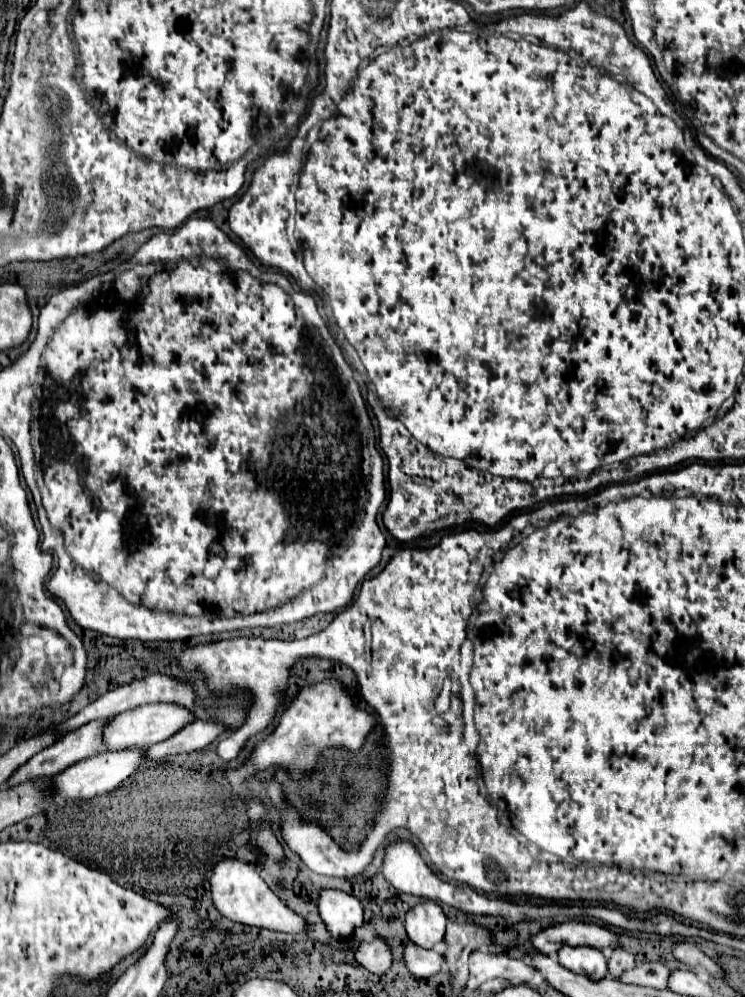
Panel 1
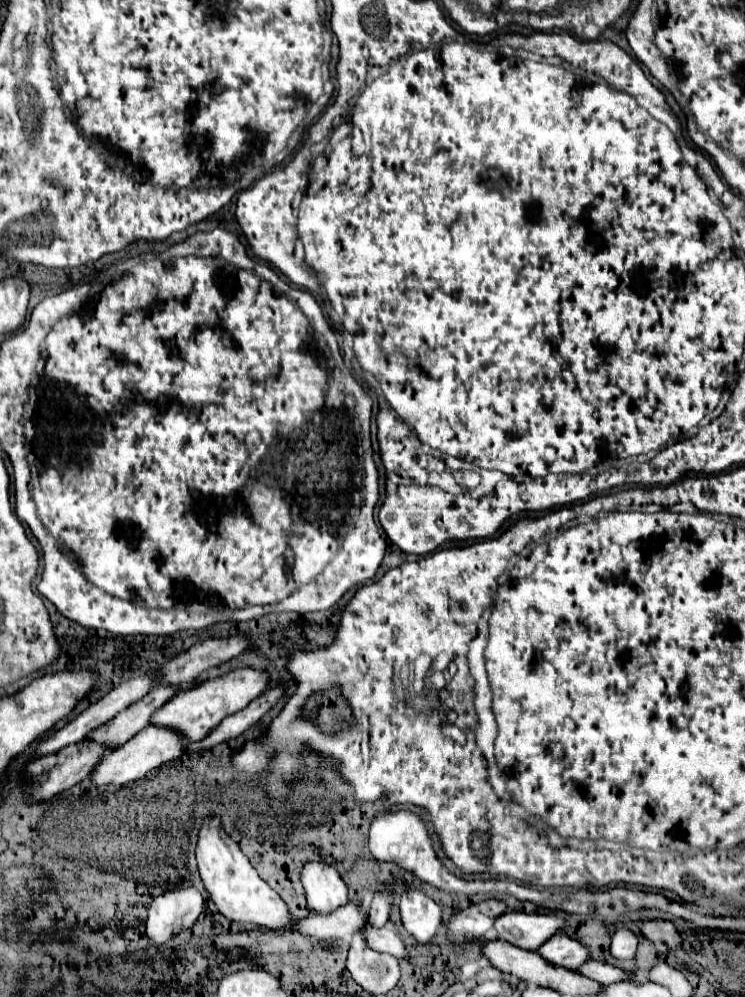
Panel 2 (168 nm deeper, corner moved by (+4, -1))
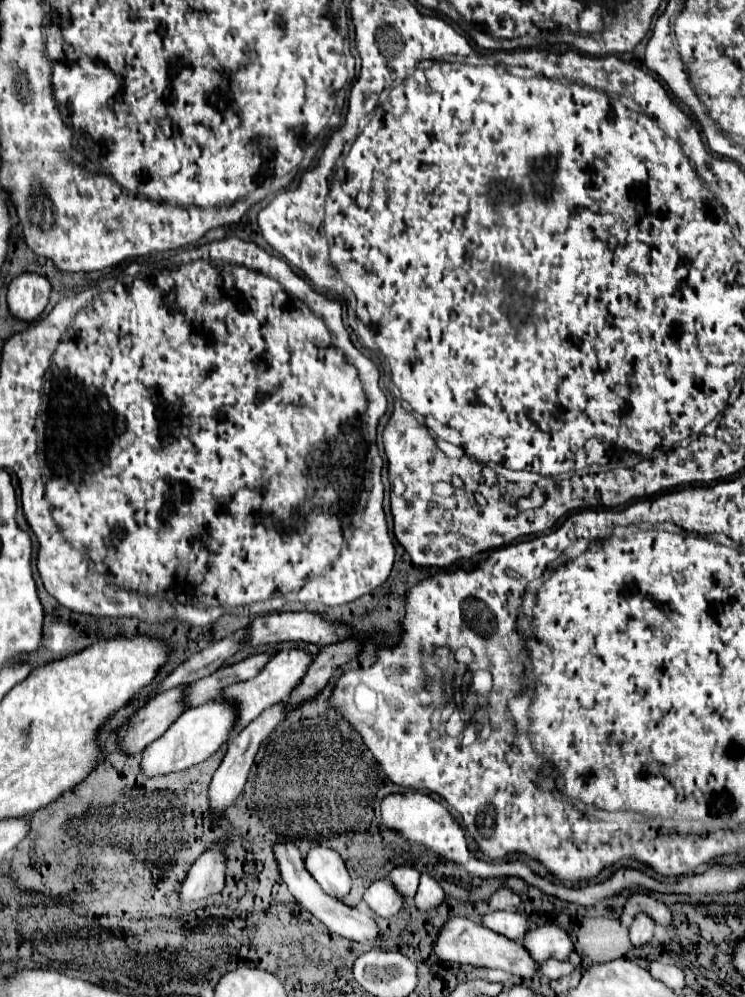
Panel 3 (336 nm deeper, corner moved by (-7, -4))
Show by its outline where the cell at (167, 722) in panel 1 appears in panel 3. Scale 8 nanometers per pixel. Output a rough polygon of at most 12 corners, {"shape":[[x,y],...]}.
{"shape":[[277,652],[265,670],[221,696],[239,708],[233,734],[267,706],[287,700],[313,658]]}

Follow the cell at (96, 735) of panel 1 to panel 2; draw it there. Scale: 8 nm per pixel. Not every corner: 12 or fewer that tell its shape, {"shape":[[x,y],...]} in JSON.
{"shape":[[154,687],[90,731],[106,747],[126,743],[178,689]]}

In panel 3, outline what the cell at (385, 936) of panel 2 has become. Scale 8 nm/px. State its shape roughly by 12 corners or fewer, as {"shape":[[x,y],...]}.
{"shape":[[293,840],[273,844],[293,898],[331,932],[375,944],[369,914],[321,890]]}

